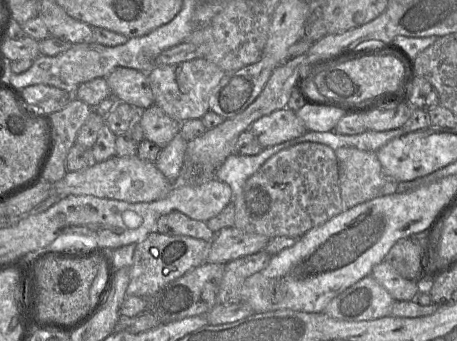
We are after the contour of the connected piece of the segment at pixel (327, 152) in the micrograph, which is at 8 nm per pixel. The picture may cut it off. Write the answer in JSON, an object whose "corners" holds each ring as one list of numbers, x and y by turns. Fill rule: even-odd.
{"corners":[[303,142,279,151,247,179,240,193,233,196,233,203,236,228,270,239,279,236,300,238,309,230,324,224,345,210,340,194,338,161,334,150,324,144]]}

